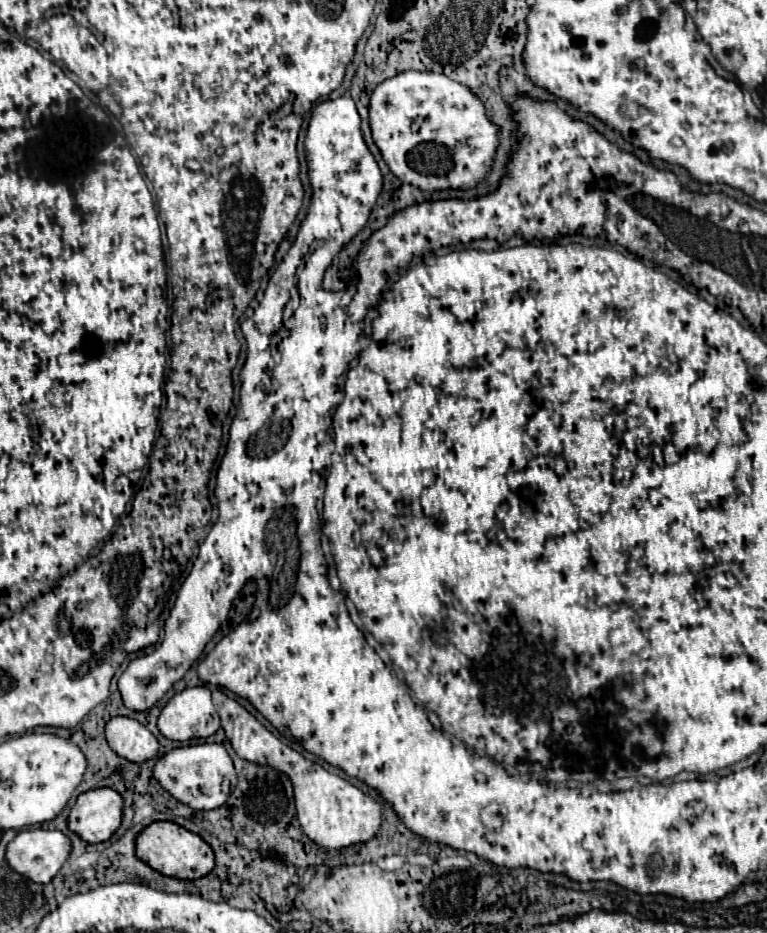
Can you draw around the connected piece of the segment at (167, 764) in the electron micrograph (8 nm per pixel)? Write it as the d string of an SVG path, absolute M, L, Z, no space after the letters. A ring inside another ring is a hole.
M194 744L174 748L158 758L154 766L154 778L182 804L188 804L194 810L214 810L228 800L228 794L222 792L222 782L232 782L236 774L228 752L220 744Z

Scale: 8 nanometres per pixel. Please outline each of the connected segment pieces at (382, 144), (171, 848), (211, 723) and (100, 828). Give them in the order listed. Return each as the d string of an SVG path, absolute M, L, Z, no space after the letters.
M406 70L384 80L374 88L368 112L372 138L380 148L384 162L392 174L406 184L418 186L422 190L472 188L490 170L498 146L498 128L486 118L480 100L462 84L446 78L444 74Z
M152 822L136 836L136 856L162 876L180 880L198 880L214 868L212 848L196 834L184 830L174 822Z
M196 686L196 688L186 688L170 698L170 702L162 708L158 716L158 730L168 738L176 742L186 742L192 740L194 736L198 738L208 738L220 728L220 718L216 714L216 708L212 706L210 700L210 690L206 686Z
M110 788L88 790L78 796L68 814L68 828L84 842L108 840L122 820L122 796Z

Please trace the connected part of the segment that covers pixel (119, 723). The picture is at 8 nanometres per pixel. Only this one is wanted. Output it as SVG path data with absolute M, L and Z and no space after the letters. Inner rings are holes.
M114 716L106 724L108 746L122 758L142 764L156 756L158 740L154 734L134 718Z

